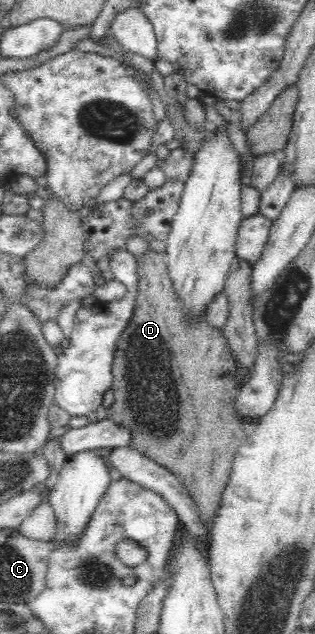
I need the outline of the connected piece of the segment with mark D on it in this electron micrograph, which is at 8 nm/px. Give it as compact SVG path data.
M149 246L146 252L136 256L137 306L117 342L112 367L115 401L105 414L109 420L130 425L134 429L131 446L167 468L187 489L203 530L202 536L193 537L194 547L210 562L214 519L237 450L245 443L249 430L234 411L239 390L234 385L232 372L237 359L223 331L208 327L205 317L195 326L182 326L166 260L165 252Z

